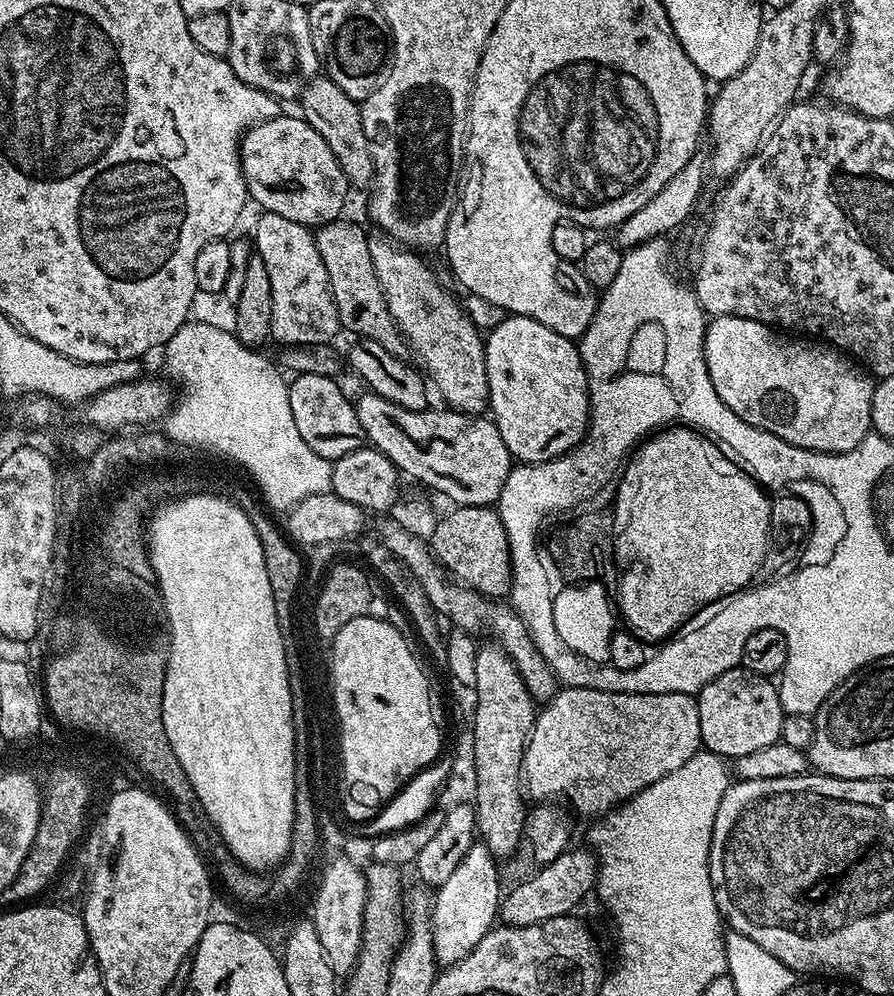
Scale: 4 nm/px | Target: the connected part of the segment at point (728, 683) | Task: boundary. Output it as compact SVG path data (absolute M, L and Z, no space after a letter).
M742 666L731 668L726 674L714 678L714 682L698 693L698 703L700 743L717 756L739 758L754 754L777 743L786 728L786 713L780 705L777 685L769 677L748 672Z

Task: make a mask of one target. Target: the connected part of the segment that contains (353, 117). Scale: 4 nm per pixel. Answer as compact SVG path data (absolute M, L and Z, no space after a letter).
M322 76L318 82L318 88L308 89L303 95L302 106L304 113L311 122L312 128L322 134L326 144L338 159L342 166L343 174L349 185L356 191L368 189L366 202L369 207L373 206L378 196L378 188L375 186L375 164L372 156L372 142L366 138L361 120L361 107L357 101L349 98L341 88L327 76Z

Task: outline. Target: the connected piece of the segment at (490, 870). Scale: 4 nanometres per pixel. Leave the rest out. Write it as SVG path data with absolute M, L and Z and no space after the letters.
M474 842L458 862L454 874L450 874L450 878L435 889L436 905L430 908L430 923L436 959L441 965L456 963L497 923L502 891L496 864L497 857L493 856L487 845Z

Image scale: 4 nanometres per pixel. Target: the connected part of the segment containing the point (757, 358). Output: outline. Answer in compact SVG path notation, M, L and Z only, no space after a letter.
M741 316L715 317L707 325L704 334L704 357L710 374L710 382L714 382L714 390L718 390L718 398L722 398L722 402L726 402L726 406L730 406L730 410L734 410L734 414L738 414L738 418L742 418L750 426L761 428L764 432L774 434L786 441L787 444L793 444L796 448L808 448L812 452L830 452L833 454L854 450L864 441L864 437L868 435L872 428L870 398L874 387L873 377L863 367L857 366L851 359L845 358L839 351L833 350L823 343L809 342L804 338L787 340L784 336L787 335L781 334L775 327L750 318L742 318Z

